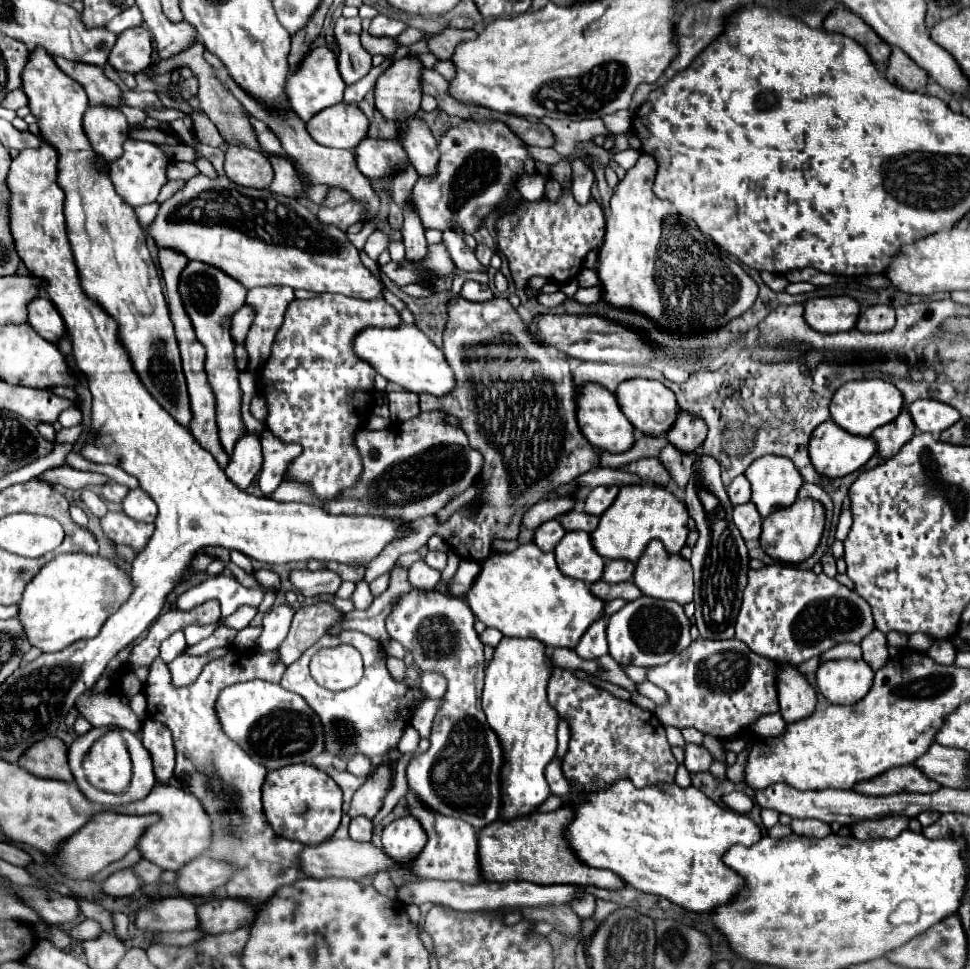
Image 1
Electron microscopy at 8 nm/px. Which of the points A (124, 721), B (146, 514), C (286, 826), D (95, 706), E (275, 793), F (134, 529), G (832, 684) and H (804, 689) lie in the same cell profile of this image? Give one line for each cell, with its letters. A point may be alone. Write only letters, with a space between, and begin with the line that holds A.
A D
B
C E
F
G
H

